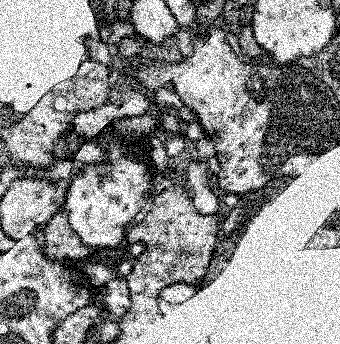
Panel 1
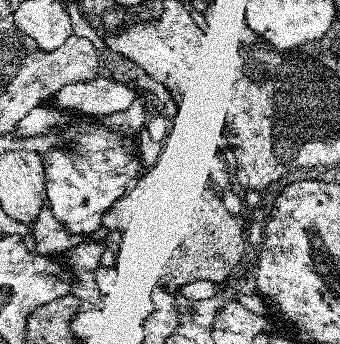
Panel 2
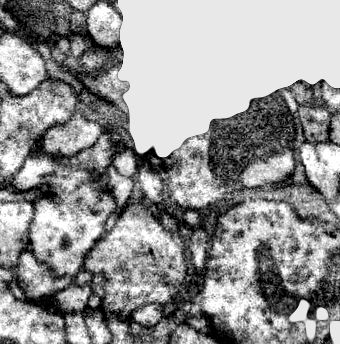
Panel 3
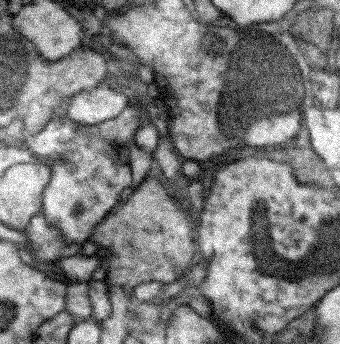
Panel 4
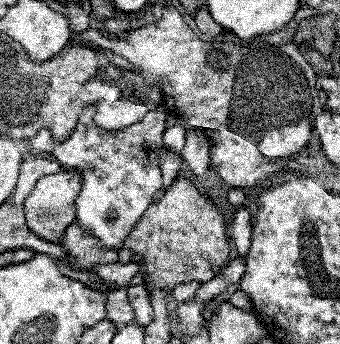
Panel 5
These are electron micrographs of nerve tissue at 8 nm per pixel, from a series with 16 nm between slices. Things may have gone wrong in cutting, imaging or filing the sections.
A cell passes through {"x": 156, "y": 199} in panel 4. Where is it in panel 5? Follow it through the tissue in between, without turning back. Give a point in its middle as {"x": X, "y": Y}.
{"x": 194, "y": 247}

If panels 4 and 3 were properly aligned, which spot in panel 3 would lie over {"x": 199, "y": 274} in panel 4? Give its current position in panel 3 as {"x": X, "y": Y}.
{"x": 194, "y": 291}

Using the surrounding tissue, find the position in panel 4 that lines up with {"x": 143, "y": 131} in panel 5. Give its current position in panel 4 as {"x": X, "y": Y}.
{"x": 117, "y": 127}

